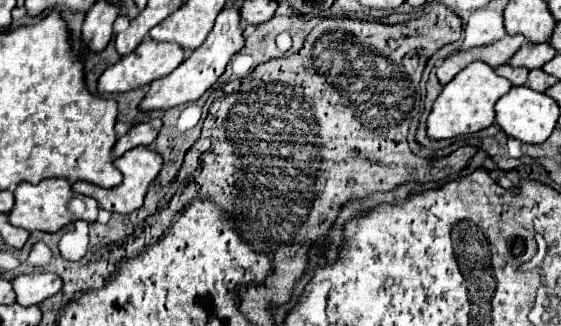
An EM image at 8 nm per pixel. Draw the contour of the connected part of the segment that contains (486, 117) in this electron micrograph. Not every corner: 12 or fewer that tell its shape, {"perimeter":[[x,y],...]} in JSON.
{"perimeter":[[484,61],[464,67],[434,101],[430,139],[494,123],[512,83]]}

